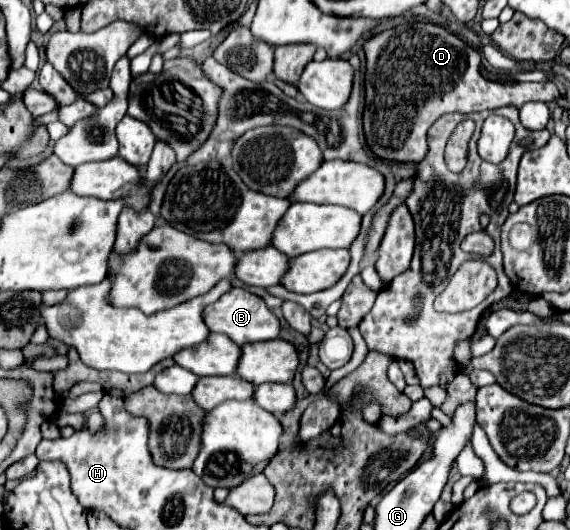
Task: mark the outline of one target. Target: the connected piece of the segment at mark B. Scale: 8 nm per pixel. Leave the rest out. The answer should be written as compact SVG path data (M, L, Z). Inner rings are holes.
M234 287L232 291L224 293L216 303L206 305L202 317L210 331L228 335L236 345L268 341L268 339L276 339L280 335L280 323L278 323L276 315L266 307L266 303L260 297L248 293L246 289L240 289L240 287Z

